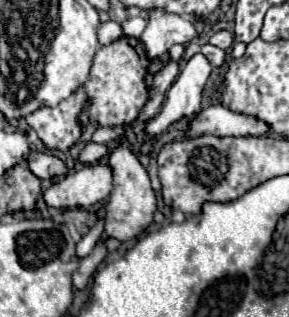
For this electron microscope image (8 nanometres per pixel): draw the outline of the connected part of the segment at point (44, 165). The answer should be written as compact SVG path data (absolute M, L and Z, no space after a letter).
M31 151L29 159L29 169L39 177L39 179L57 179L59 175L67 173L67 165L65 161L61 161L59 157L55 155L49 155L49 153L39 153L39 151Z

